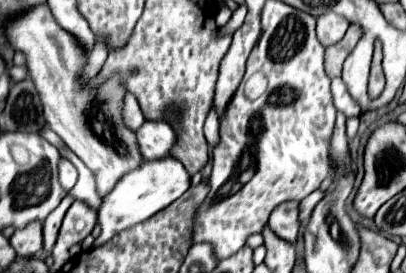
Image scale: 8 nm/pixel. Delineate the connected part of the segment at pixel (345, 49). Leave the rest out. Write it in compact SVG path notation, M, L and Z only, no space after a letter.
M350 24L350 28L346 30L344 38L332 46L326 48L326 54L324 54L324 68L326 68L326 74L330 78L336 78L340 76L342 72L342 64L346 60L346 56L354 50L356 42L360 40L360 28L356 24Z

